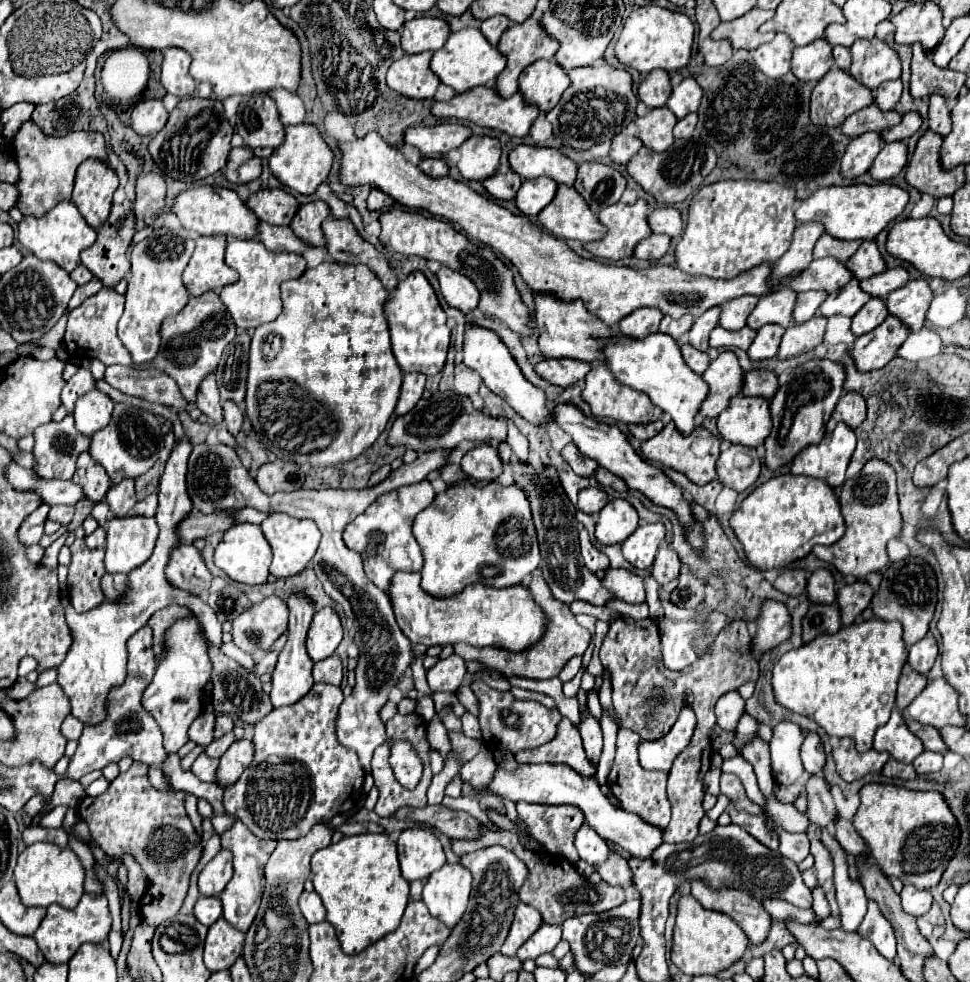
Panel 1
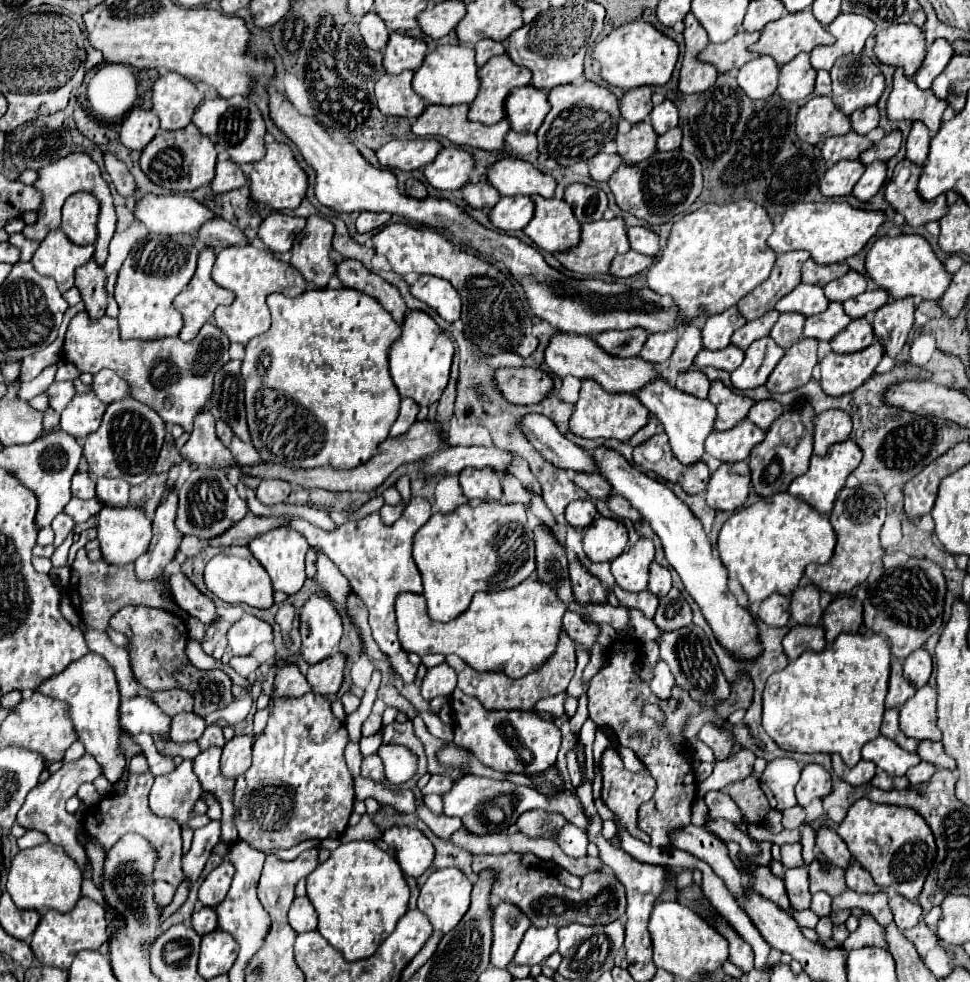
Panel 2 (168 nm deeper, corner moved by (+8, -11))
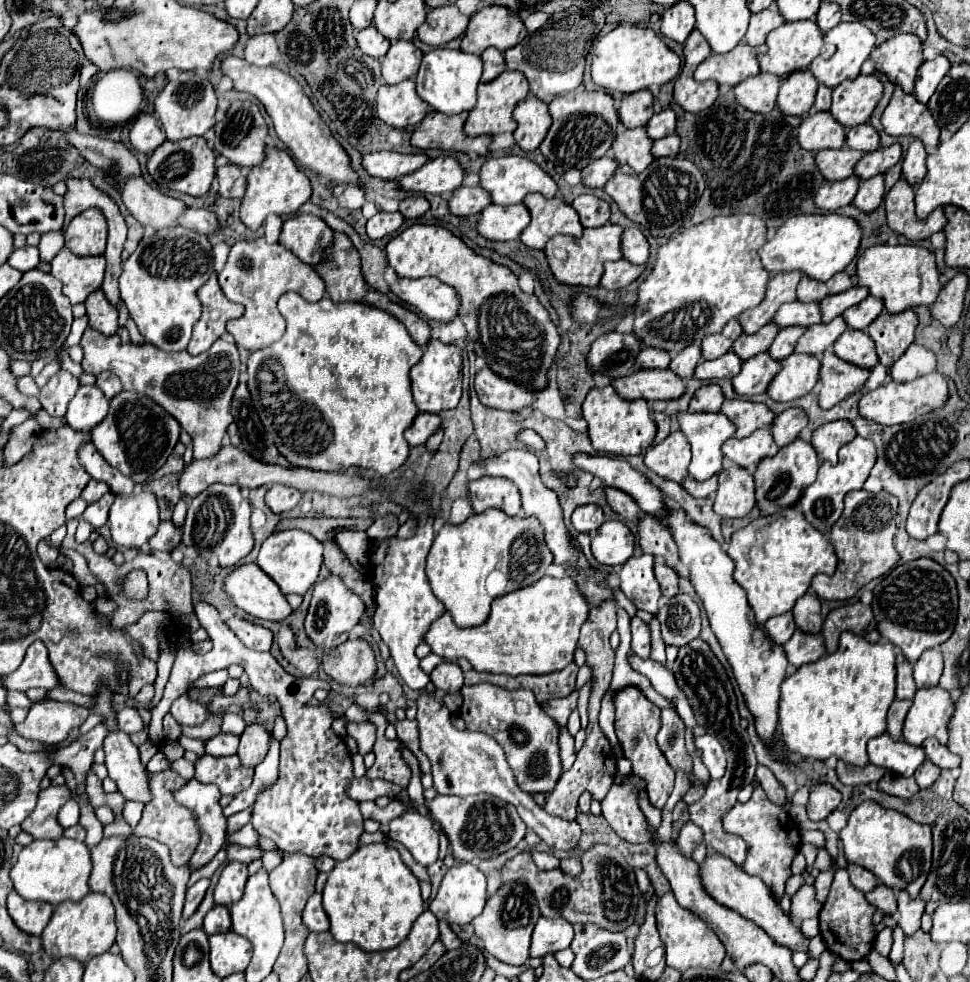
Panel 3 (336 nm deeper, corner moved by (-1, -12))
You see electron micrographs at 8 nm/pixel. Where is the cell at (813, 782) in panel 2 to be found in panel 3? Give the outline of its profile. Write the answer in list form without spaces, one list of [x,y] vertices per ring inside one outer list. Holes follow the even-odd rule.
[[[818,783],[810,789],[810,799],[806,805],[808,817],[812,821],[826,819],[842,801],[842,795],[838,789],[834,789],[830,783]]]

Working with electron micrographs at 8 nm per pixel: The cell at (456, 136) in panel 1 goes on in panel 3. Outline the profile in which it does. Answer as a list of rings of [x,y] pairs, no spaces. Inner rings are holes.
[[[378,151],[364,155],[364,169],[380,179],[400,179],[428,161],[424,153],[396,153],[396,151]]]

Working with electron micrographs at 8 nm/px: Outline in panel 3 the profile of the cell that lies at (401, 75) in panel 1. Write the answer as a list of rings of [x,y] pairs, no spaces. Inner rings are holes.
[[[406,79],[398,85],[382,85],[378,89],[376,109],[384,123],[404,129],[420,123],[426,117],[428,103],[418,97],[414,79]]]

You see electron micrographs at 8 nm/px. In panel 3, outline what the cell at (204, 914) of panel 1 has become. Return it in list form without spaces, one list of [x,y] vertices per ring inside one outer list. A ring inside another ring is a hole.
[[[214,905],[206,917],[204,917],[204,931],[206,935],[214,935],[214,933],[224,933],[230,931],[232,923],[230,923],[230,911],[224,905]]]

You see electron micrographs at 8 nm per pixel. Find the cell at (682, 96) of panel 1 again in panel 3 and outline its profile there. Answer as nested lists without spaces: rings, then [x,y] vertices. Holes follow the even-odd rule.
[[[662,109],[660,113],[652,115],[646,129],[652,139],[662,139],[666,135],[676,133],[676,113],[672,109]]]

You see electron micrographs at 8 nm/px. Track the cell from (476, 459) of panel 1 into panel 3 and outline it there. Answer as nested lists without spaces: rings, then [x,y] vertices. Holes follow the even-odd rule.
[[[480,477],[470,481],[470,493],[474,513],[482,513],[490,507],[496,507],[508,515],[516,515],[520,511],[520,493],[514,483],[498,477]]]

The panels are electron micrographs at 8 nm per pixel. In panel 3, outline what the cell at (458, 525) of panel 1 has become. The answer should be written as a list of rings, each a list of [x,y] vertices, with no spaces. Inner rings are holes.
[[[490,509],[490,511],[484,511],[484,513],[470,515],[460,525],[444,523],[444,527],[436,533],[432,549],[426,557],[426,575],[430,579],[434,595],[444,603],[444,607],[452,615],[454,623],[458,627],[476,627],[476,625],[484,623],[488,619],[488,613],[490,613],[490,595],[484,587],[488,573],[492,573],[494,569],[502,571],[508,577],[506,593],[510,593],[514,589],[534,585],[538,579],[542,579],[544,571],[552,563],[552,559],[554,557],[546,547],[544,531],[542,531],[542,525],[538,523],[538,519],[534,519],[534,517],[512,517],[512,515],[506,515],[504,511]]]

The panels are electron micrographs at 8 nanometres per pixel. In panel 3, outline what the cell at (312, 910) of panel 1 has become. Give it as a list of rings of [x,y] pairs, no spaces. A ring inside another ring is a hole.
[[[314,893],[308,899],[308,903],[306,903],[304,911],[302,911],[302,921],[304,921],[308,931],[328,931],[330,929],[328,915],[322,909],[322,895],[320,893]]]

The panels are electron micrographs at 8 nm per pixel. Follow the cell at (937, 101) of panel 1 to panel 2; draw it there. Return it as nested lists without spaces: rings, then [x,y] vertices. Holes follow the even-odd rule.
[[[913,122],[905,146],[907,146],[905,158],[917,166],[923,166],[929,152],[929,130],[925,130],[921,122]]]

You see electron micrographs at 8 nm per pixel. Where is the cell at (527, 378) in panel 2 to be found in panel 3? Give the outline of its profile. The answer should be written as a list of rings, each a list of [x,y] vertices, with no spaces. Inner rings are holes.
[[[484,367],[482,371],[476,373],[474,389],[484,405],[494,409],[506,409],[512,413],[532,405],[538,397],[538,391],[526,391],[522,383],[514,383],[512,379],[502,379],[490,367]]]

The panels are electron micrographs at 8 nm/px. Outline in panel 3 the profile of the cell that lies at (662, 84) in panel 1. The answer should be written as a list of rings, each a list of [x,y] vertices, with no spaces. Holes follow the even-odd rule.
[[[648,89],[626,95],[620,103],[620,109],[618,109],[620,121],[630,129],[646,125],[650,121],[650,117],[654,115],[652,103],[654,103],[654,97]]]

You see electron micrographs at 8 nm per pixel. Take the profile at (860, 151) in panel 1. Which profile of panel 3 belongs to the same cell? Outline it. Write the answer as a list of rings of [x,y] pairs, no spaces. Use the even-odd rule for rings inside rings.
[[[850,175],[846,181],[838,181],[838,183],[824,183],[814,197],[816,207],[820,209],[828,209],[828,211],[836,211],[844,205],[850,205],[856,191],[860,187],[860,179],[856,175]]]

